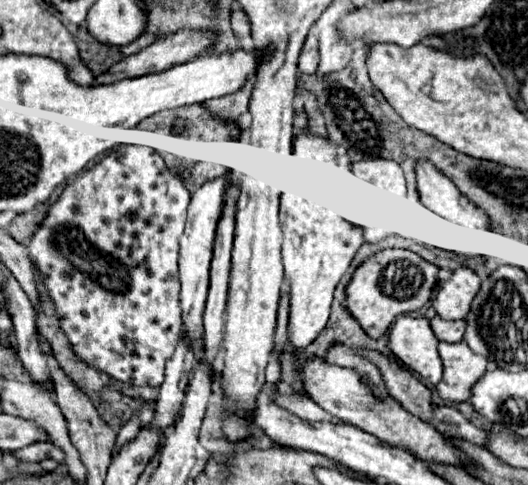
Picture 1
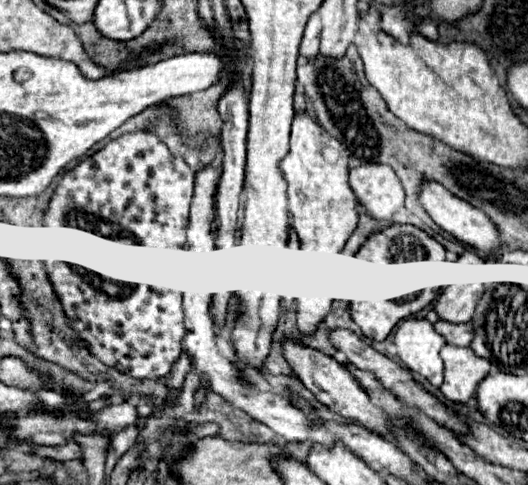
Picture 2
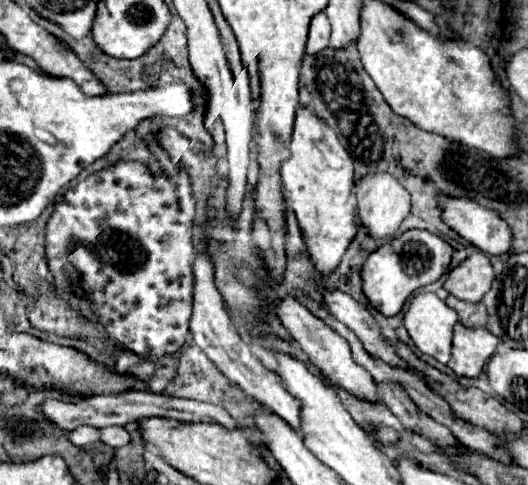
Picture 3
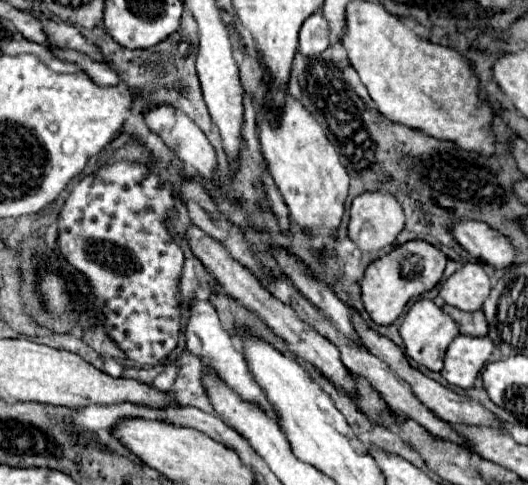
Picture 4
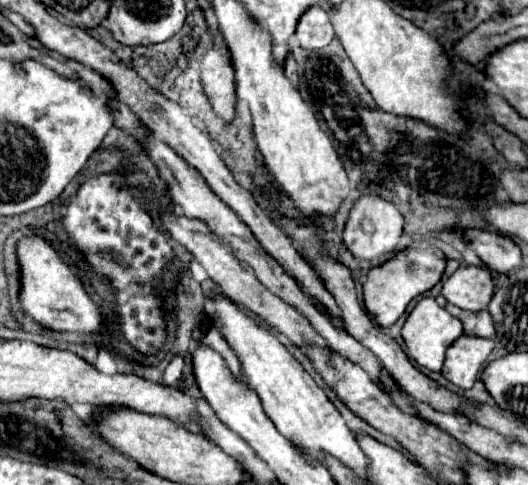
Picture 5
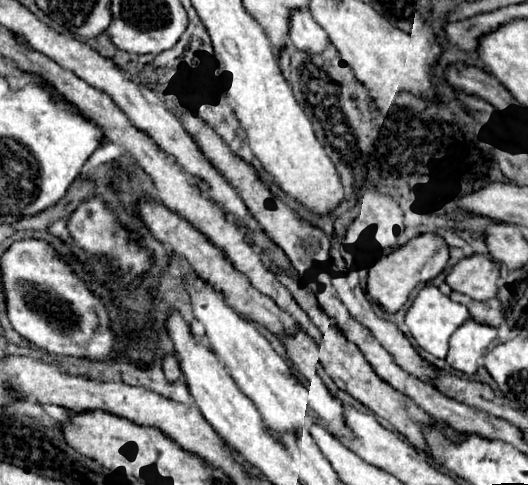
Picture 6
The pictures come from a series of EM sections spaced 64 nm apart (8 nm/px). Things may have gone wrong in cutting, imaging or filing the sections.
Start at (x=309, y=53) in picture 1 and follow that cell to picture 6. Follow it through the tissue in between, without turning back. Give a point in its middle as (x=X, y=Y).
(x=306, y=34)

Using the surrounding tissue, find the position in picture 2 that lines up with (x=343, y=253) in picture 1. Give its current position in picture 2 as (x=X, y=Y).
(x=350, y=217)

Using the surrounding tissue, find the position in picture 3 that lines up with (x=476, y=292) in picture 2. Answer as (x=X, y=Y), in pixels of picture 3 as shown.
(x=483, y=274)

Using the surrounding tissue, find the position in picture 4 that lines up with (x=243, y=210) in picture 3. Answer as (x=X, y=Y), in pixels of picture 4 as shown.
(x=237, y=219)

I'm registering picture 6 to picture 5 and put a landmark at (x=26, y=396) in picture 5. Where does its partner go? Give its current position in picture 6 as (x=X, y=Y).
(x=23, y=408)

